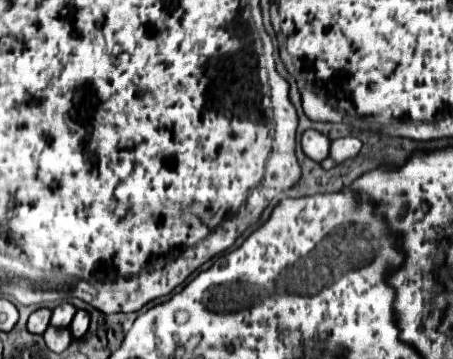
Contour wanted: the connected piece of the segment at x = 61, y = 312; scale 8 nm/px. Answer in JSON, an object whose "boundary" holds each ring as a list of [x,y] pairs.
{"boundary":[[[62,303],[62,305],[58,305],[58,307],[52,311],[50,325],[52,325],[52,327],[68,327],[70,321],[72,321],[72,317],[74,317],[74,313],[76,313],[74,305]]]}

